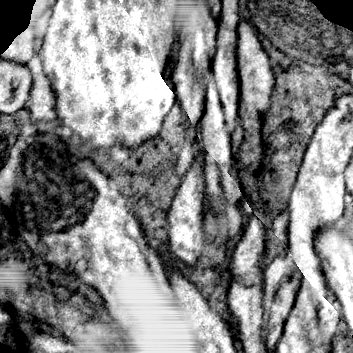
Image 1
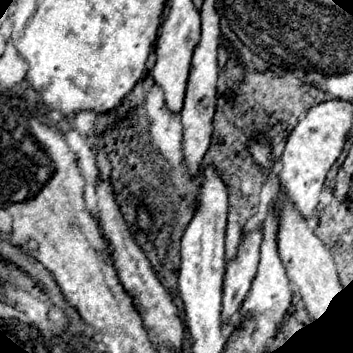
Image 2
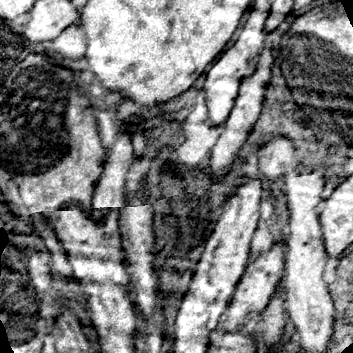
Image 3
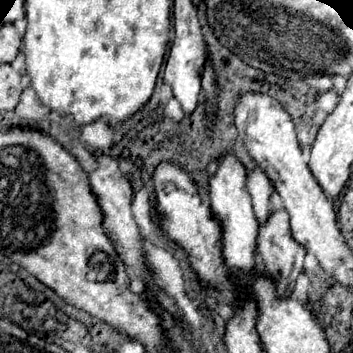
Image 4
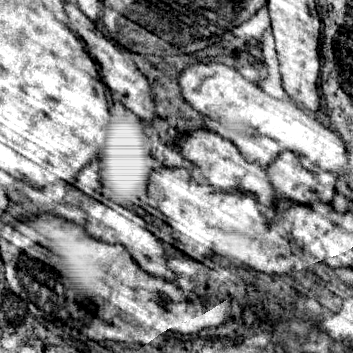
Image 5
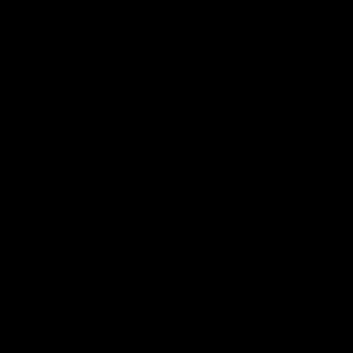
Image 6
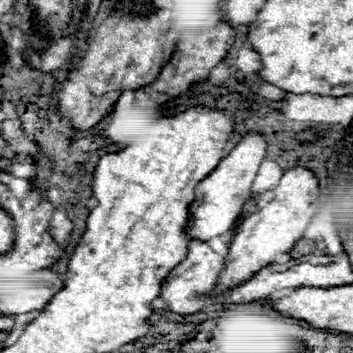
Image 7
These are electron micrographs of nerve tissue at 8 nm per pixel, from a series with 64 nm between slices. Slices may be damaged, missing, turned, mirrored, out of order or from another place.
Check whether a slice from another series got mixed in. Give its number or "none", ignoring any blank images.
none

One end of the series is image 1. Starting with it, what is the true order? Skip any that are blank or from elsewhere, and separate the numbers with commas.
1, 2, 3, 4, 5, 7

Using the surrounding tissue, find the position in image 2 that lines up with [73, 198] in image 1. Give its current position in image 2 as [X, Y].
[34, 171]

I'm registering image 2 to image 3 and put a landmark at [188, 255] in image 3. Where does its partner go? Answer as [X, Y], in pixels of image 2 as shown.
[170, 245]

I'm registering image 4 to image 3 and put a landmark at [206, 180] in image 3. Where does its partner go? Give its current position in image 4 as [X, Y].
[208, 174]

